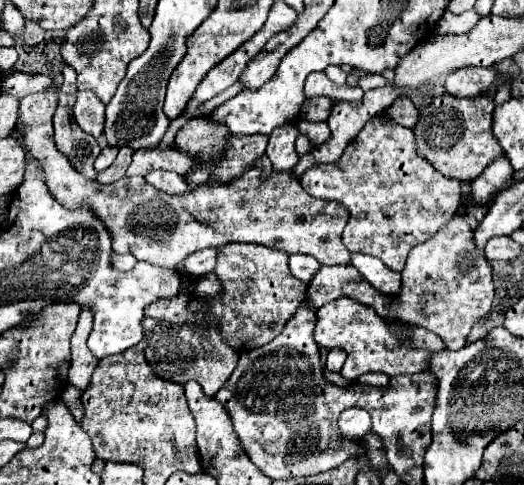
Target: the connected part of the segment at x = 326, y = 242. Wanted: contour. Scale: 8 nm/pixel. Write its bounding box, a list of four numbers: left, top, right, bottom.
[18,92,350,268]

